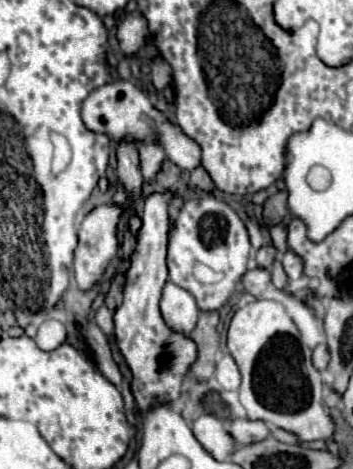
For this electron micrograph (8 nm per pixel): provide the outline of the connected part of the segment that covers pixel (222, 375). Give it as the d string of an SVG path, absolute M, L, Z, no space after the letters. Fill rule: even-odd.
M225 354L219 362L217 362L217 372L215 372L219 384L225 388L225 390L237 390L239 384L241 384L241 374L239 374L239 368L233 360L231 354Z

